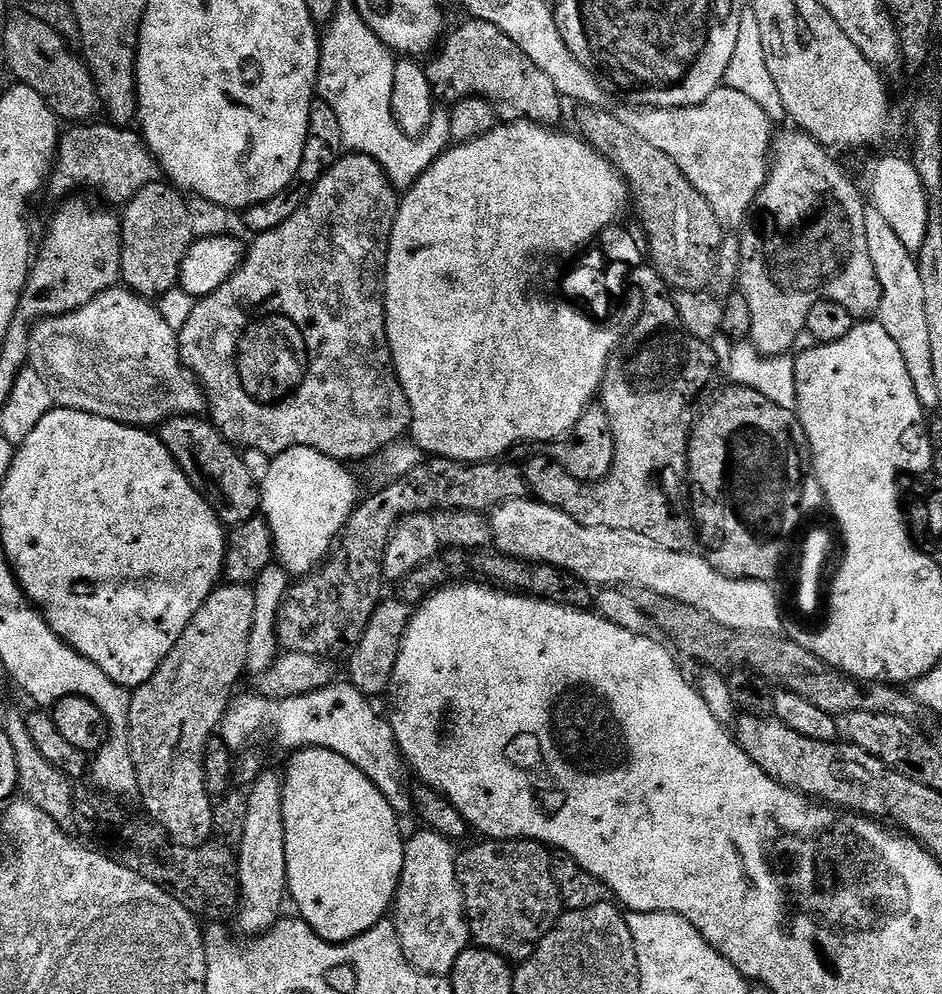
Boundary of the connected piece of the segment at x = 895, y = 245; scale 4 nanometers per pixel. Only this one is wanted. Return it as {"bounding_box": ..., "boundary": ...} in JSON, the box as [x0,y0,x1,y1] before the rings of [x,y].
{"bounding_box":[864,207,926,324],"boundary":[[[865,207],[864,217],[867,249],[870,251],[870,258],[884,294],[874,317],[875,321],[883,324],[891,324],[890,322],[923,324],[926,320],[926,301],[923,298],[921,270],[915,255],[906,250],[906,246],[899,241],[898,234],[894,234],[886,218],[882,218],[882,214],[878,214],[876,208]]]}

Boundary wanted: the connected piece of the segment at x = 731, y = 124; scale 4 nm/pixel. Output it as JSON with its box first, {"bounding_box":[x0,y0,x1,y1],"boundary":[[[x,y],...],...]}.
{"bounding_box":[618,86,774,202],"boundary":[[[721,86],[706,98],[706,102],[685,108],[624,106],[618,115],[634,134],[639,134],[645,142],[650,142],[671,158],[706,202],[728,202],[730,180],[732,190],[754,190],[757,193],[768,182],[770,153],[774,148],[774,121],[758,102],[754,102],[754,98],[739,90]]]}

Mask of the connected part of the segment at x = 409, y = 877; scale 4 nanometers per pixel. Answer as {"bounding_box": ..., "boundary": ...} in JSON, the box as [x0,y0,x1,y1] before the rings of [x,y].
{"bounding_box":[394,831,470,977],"boundary":[[[423,831],[409,835],[404,846],[404,869],[394,901],[394,923],[408,961],[419,972],[447,977],[458,958],[470,946],[470,925],[468,914],[464,911],[464,889],[460,887],[460,878],[456,874],[458,848],[438,831]]]}

